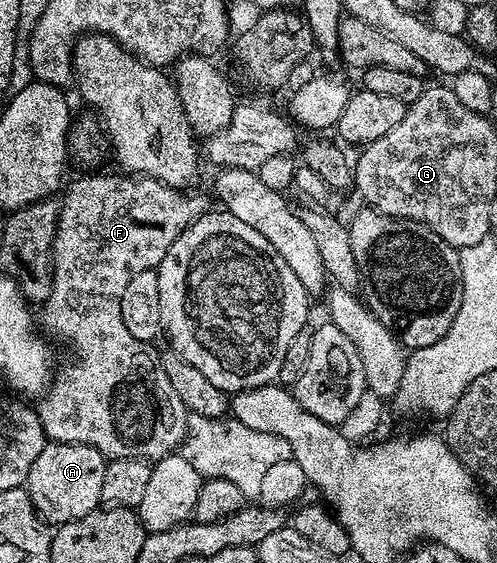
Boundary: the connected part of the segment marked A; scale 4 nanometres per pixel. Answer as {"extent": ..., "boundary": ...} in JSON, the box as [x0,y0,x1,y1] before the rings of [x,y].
{"extent":[25,442,107,525],"boundary":[[[48,442],[43,445],[41,454],[37,454],[33,466],[29,466],[25,487],[33,506],[48,525],[68,524],[100,507],[107,462],[101,450],[88,444]]]}

